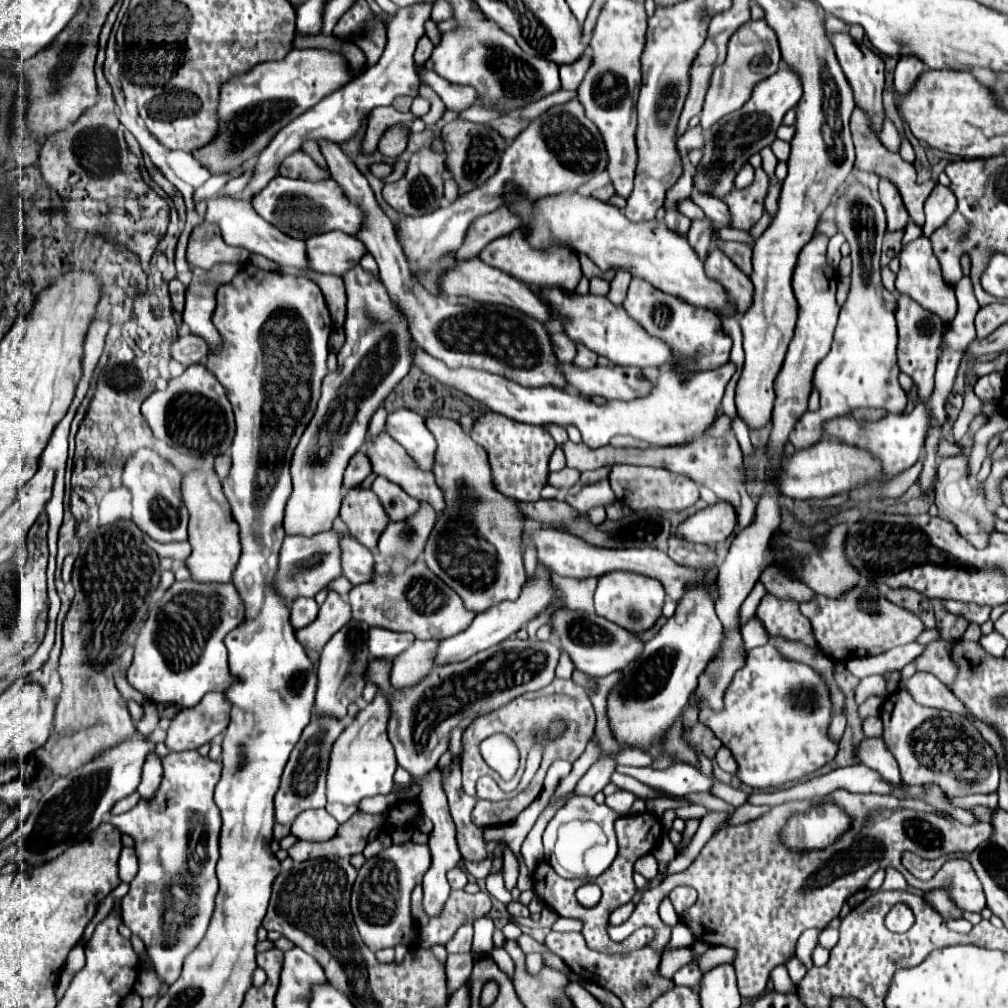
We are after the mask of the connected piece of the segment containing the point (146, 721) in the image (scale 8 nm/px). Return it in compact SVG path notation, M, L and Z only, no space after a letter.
M144 701L144 703L142 703L142 709L144 709L144 715L142 715L142 719L136 723L136 729L138 729L142 735L150 735L150 733L156 729L158 721L160 721L160 713L158 713L156 703L152 703L152 701Z

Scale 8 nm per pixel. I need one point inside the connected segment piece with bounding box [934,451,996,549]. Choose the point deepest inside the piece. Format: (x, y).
(960, 500)

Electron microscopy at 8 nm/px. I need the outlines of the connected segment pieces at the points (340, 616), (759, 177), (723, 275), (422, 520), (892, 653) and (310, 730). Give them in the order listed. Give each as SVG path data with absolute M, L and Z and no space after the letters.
M328 591L328 599L318 611L318 617L308 627L296 631L296 639L304 649L320 655L322 647L332 639L332 635L350 621L350 605L334 591Z
M758 167L754 181L748 187L732 189L726 197L722 197L730 209L728 227L748 233L764 213L766 191L768 191L768 175L762 171L762 167Z
M718 247L710 249L704 261L704 269L706 269L706 275L710 275L712 279L724 285L730 299L736 301L738 313L742 315L752 303L752 291L754 291L752 281L738 267L734 267L734 263Z
M422 503L416 515L412 515L406 521L390 523L386 531L380 537L380 553L382 557L394 557L404 555L408 561L416 561L416 557L422 553L426 539L434 527L436 513L430 505Z
M910 643L910 645L904 645L904 647L894 647L888 653L882 653L882 655L876 655L876 657L850 659L846 663L846 669L858 679L868 677L868 675L882 675L884 677L888 673L902 669L906 663L916 659L922 651L924 651L924 645Z
M312 717L308 727L302 731L300 741L296 743L282 781L280 789L274 797L274 807L276 807L276 821L280 825L292 825L292 821L306 809L312 807L324 807L326 797L324 797L324 787L326 787L326 769L328 769L328 755L332 749L332 743L336 737L342 733L344 723L338 719L322 719L322 717Z

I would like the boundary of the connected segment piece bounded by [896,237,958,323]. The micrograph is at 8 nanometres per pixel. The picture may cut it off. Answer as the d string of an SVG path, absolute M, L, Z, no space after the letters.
M918 237L918 239L914 239L914 241L910 241L902 247L902 251L900 251L900 271L898 271L898 277L896 277L896 291L910 295L922 307L940 315L946 323L950 323L956 315L958 305L956 305L954 289L944 283L942 267L938 263L938 259L934 257L932 243L930 243L928 237Z

